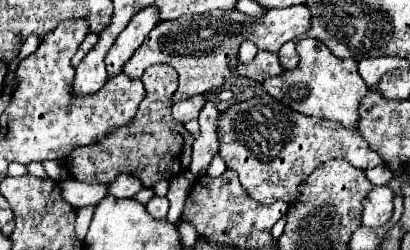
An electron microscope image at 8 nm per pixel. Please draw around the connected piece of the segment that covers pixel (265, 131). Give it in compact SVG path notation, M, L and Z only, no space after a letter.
M269 94L233 104L221 114L219 154L227 168L239 174L243 190L261 204L271 204L275 200L291 204L299 182L327 160L343 158L361 170L383 164L381 156L369 148L359 130L347 130L331 120L297 114Z

